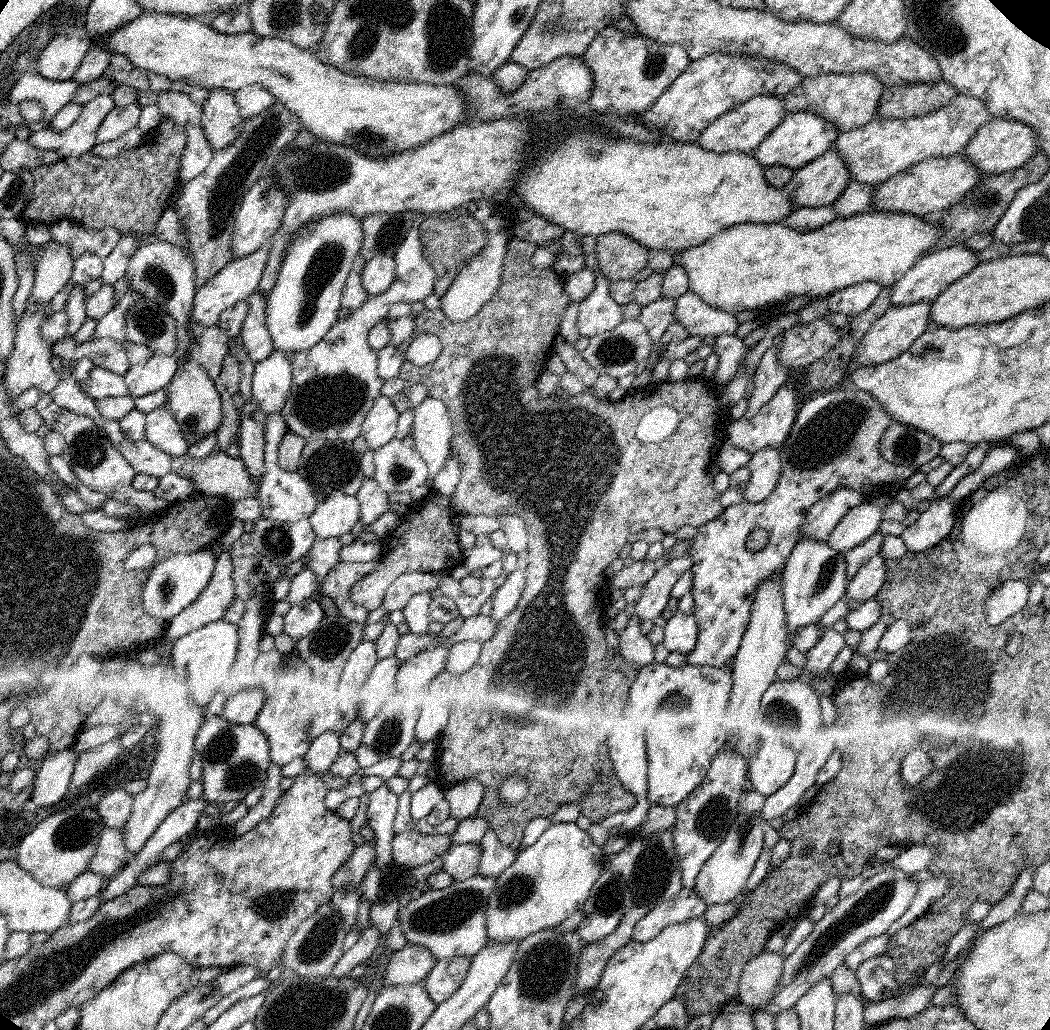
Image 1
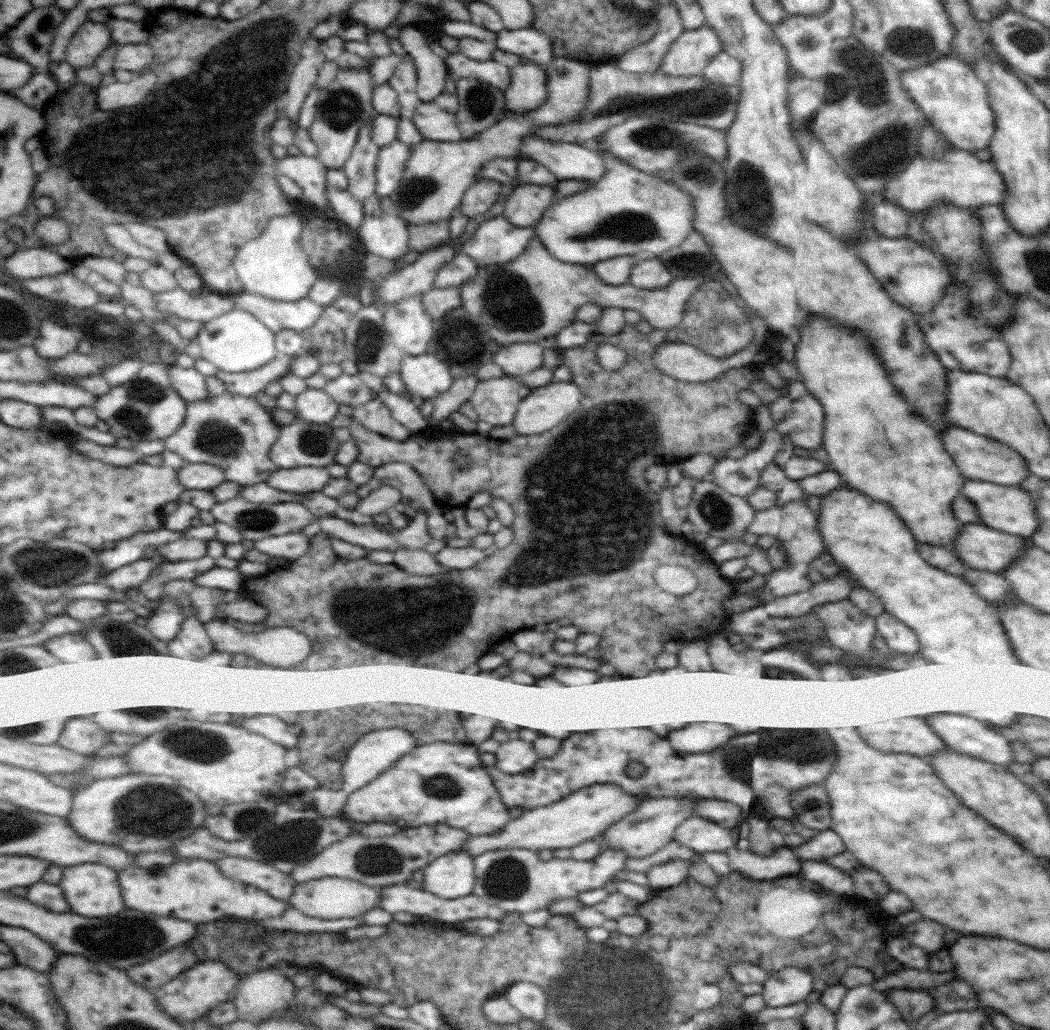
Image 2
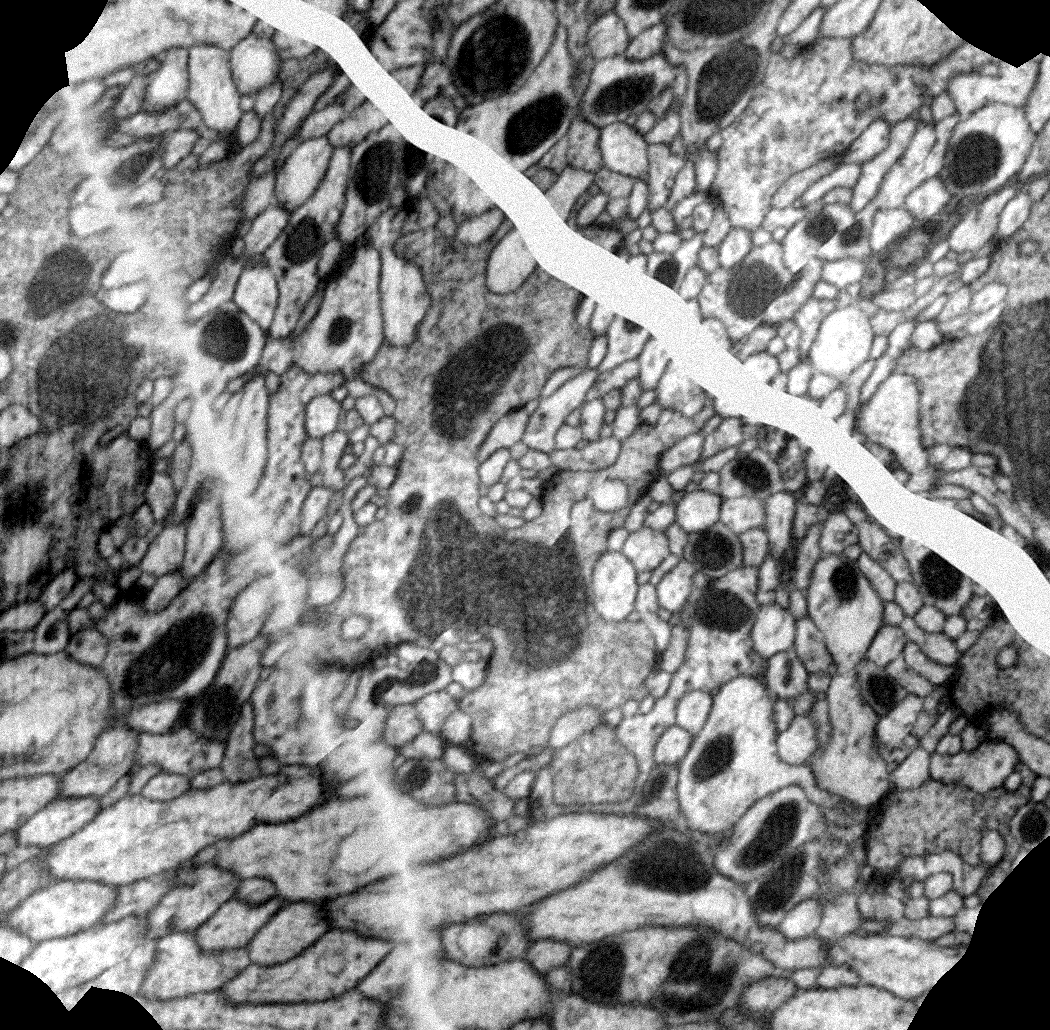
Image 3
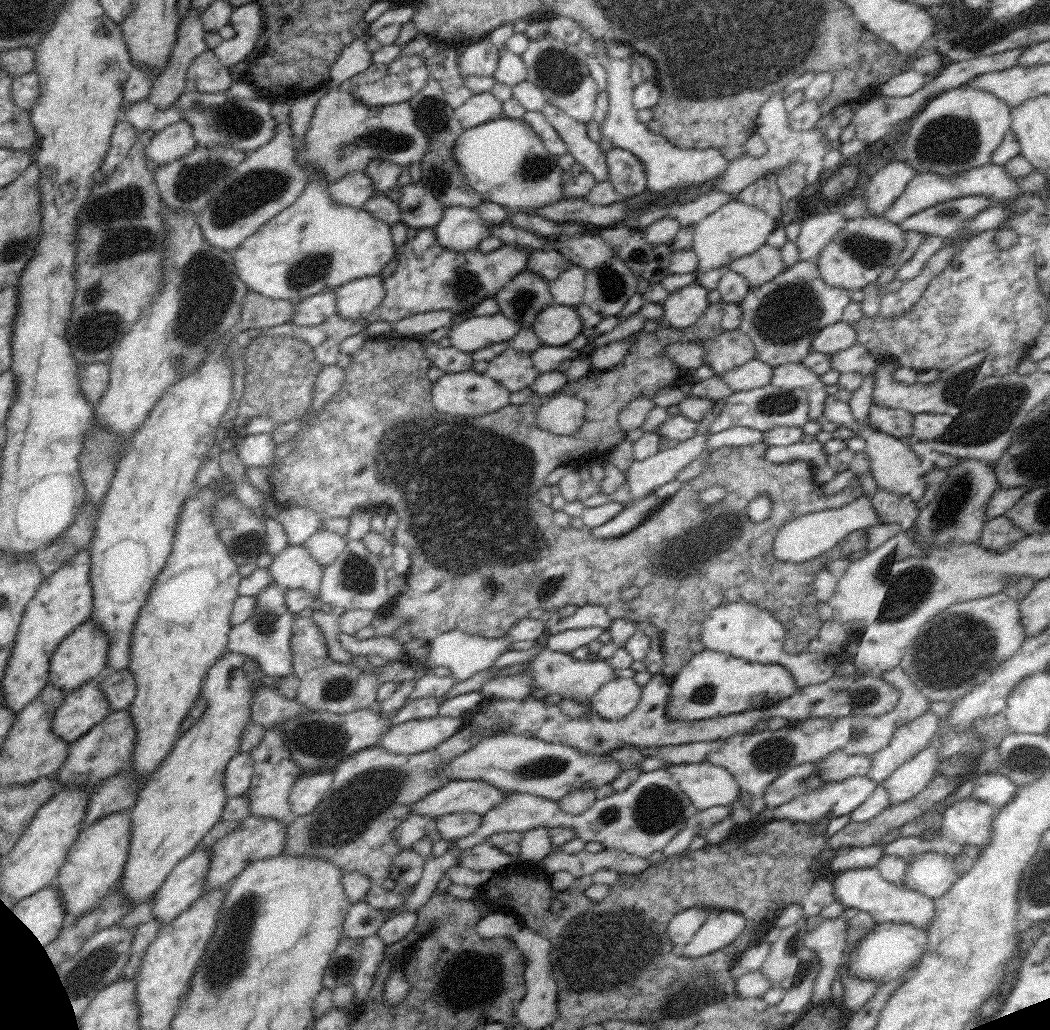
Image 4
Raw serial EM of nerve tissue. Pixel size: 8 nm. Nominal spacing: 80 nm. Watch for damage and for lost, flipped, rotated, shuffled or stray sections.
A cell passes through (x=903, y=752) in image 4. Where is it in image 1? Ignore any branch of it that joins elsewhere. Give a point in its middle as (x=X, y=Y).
(x=686, y=906)

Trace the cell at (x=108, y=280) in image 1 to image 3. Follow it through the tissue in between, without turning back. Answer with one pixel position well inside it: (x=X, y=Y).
(x=914, y=770)

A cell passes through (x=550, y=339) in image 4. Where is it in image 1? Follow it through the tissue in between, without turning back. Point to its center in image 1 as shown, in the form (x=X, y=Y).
(x=334, y=517)

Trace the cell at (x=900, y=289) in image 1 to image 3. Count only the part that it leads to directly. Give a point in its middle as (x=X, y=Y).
(x=61, y=817)

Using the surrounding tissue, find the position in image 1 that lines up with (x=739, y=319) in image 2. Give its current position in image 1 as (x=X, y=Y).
(x=468, y=222)

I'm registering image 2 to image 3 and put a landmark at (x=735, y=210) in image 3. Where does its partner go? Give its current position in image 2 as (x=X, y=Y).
(x=157, y=494)

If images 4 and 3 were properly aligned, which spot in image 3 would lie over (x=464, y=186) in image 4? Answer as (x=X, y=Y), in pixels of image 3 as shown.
(x=814, y=637)

